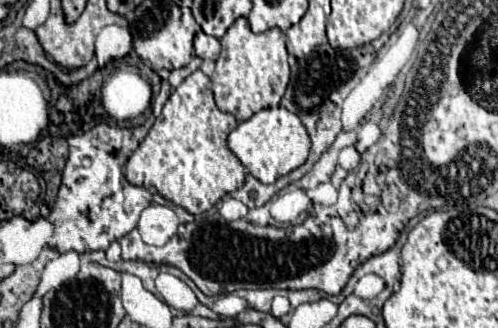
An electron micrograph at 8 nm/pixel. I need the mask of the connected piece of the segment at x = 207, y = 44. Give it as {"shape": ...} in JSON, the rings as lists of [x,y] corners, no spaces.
{"shape":[[[200,32],[200,34],[196,34],[196,38],[194,38],[194,50],[196,50],[196,56],[200,56],[202,60],[204,60],[204,58],[216,60],[218,54],[220,54],[220,42],[218,42],[218,38]]]}

